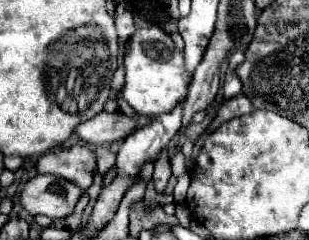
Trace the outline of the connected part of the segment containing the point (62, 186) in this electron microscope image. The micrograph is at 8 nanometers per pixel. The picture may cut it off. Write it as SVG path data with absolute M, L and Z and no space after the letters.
M40 174L26 184L20 202L32 216L46 214L52 220L74 214L74 206L86 190L66 178L54 174Z

